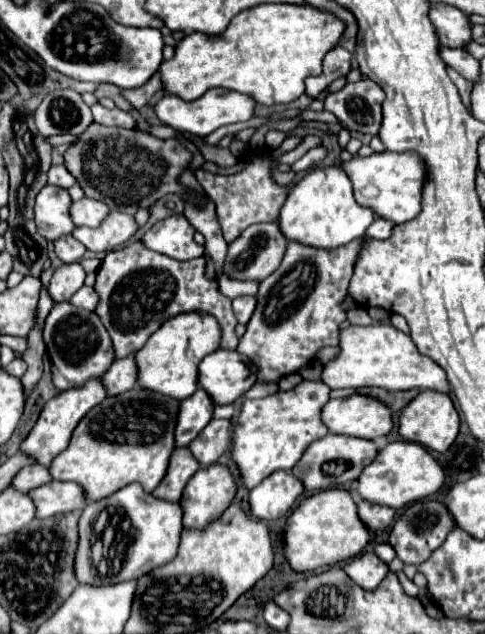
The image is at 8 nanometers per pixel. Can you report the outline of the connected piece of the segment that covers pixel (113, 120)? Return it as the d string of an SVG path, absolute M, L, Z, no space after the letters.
M95 104L91 106L93 110L93 118L95 122L103 124L103 126L121 126L121 128L135 128L135 118L129 114L129 112L123 112L119 108L103 108L101 104Z

